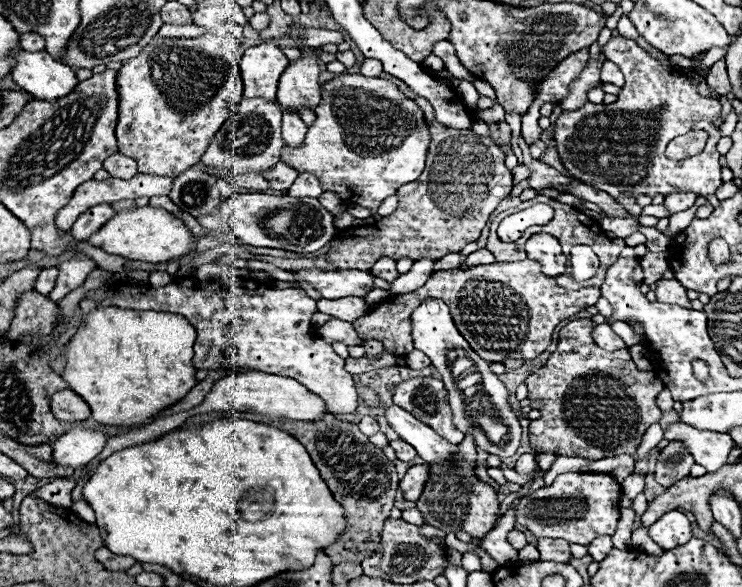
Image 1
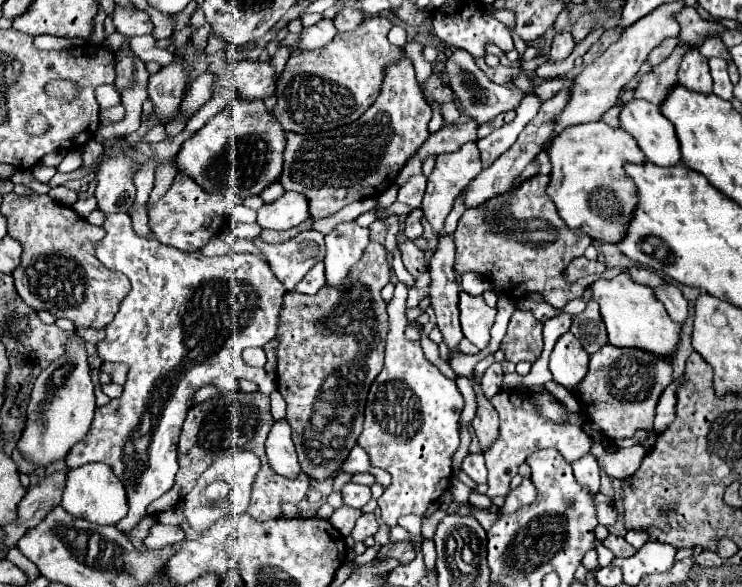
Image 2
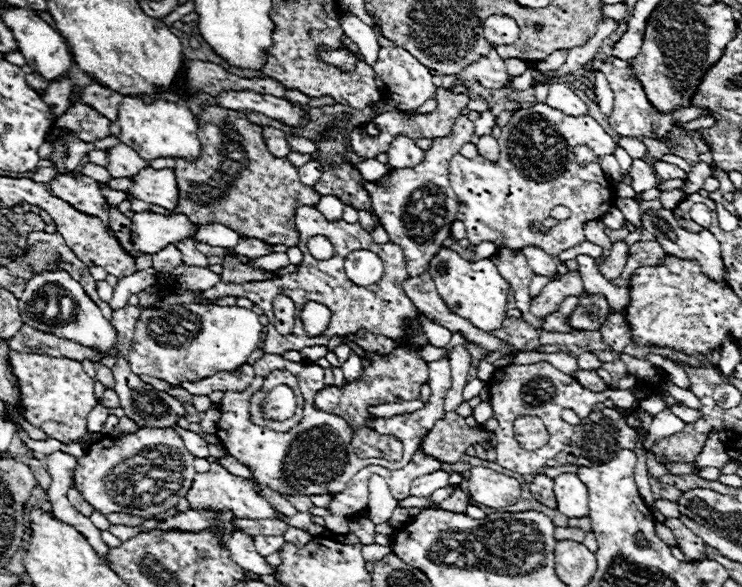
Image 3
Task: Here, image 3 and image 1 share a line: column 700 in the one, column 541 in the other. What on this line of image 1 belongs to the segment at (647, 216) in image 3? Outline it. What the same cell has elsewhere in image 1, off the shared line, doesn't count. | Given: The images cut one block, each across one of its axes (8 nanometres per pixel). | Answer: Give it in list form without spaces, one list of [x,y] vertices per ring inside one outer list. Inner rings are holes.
[[[546,232],[534,234],[526,242],[526,252],[530,260],[540,262],[542,272],[550,278],[556,278],[566,272],[566,256],[562,254],[562,246],[558,240]]]

